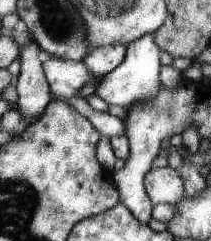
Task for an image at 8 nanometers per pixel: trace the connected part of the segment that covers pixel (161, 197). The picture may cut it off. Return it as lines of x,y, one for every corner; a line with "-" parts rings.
161,162
155,163
146,171
143,185
152,205
160,203
173,205
183,197
183,179
176,170

